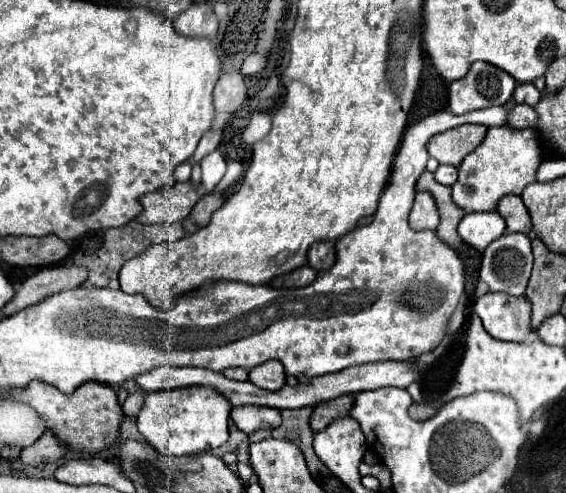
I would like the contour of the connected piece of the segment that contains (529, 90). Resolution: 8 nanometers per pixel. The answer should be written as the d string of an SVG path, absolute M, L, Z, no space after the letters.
M518 84L516 90L514 90L514 100L516 104L528 104L528 106L536 106L538 100L540 100L540 92L536 90L534 84Z

